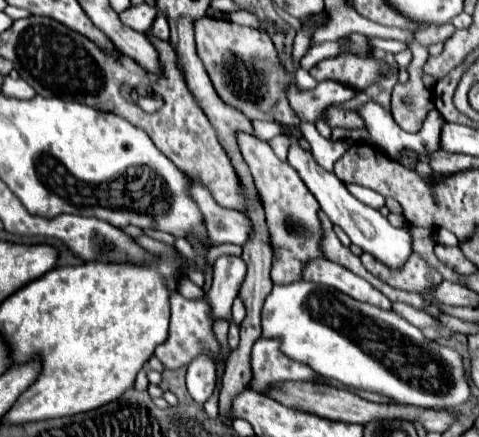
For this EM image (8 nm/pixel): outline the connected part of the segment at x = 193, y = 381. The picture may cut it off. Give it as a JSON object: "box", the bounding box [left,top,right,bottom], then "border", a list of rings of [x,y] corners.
{"box":[186,356,216,404],"border":[[[200,356],[198,360],[192,360],[192,364],[188,366],[188,372],[186,372],[186,386],[188,386],[190,396],[198,404],[204,404],[216,388],[214,362],[208,360],[206,356]]]}

